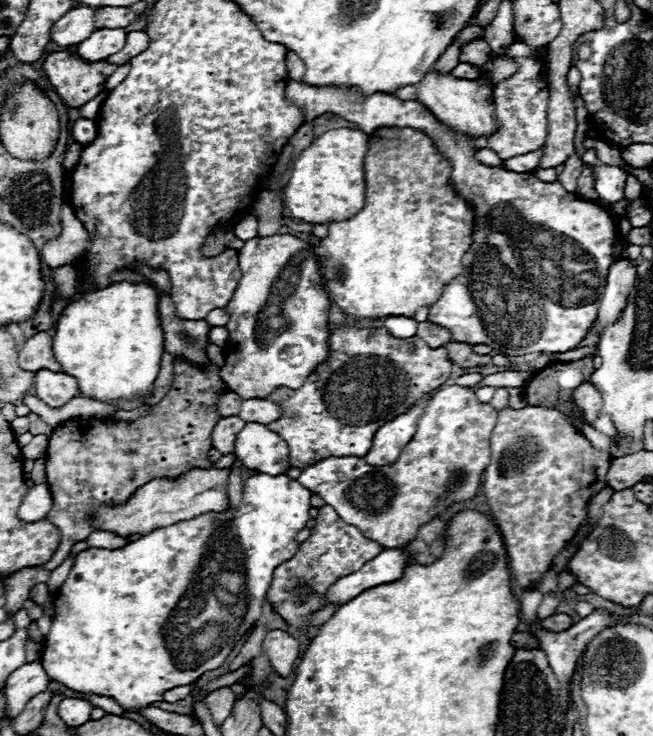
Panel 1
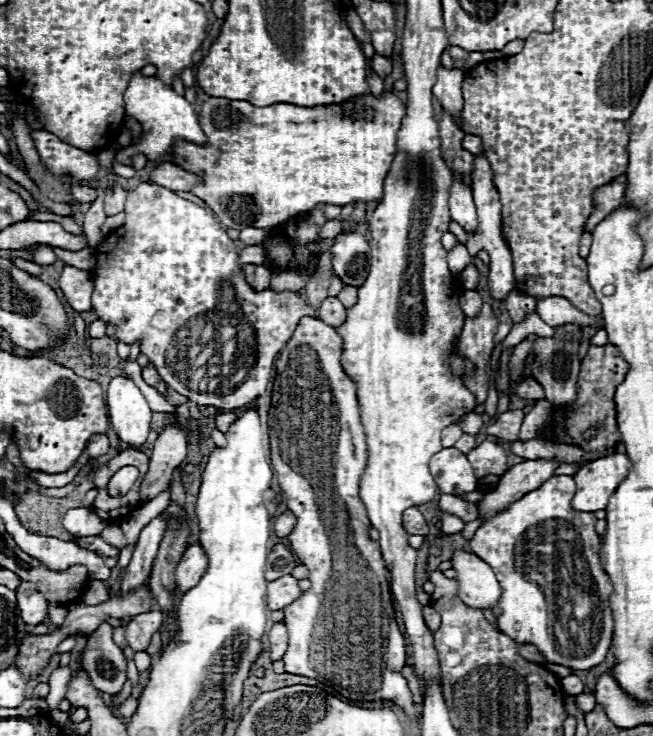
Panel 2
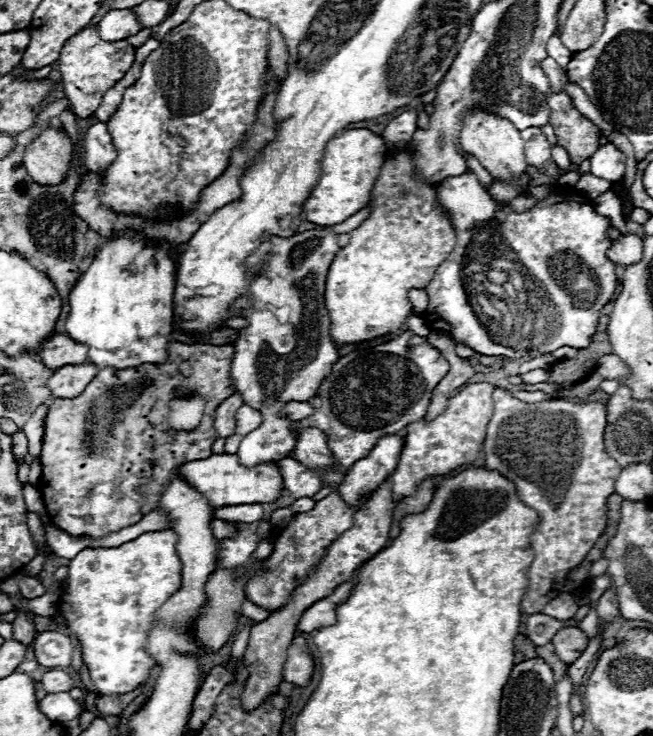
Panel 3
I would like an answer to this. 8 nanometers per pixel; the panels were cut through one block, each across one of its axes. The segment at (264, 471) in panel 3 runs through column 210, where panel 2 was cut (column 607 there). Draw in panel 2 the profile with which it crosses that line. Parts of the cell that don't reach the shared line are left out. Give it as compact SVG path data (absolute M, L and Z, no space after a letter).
M610 454L598 460L586 462L576 474L576 494L572 498L574 510L596 512L608 506L610 496L616 492L618 484L630 474L632 462L626 454Z

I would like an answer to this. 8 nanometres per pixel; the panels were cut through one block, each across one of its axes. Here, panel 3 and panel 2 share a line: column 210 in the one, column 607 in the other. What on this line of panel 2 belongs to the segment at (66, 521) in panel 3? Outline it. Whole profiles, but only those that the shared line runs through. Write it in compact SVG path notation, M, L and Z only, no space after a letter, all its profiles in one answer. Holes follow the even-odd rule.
M606 344L606 346L590 346L588 348L588 354L586 358L582 360L582 366L580 366L580 378L578 378L578 400L576 404L572 406L572 410L568 410L566 414L558 412L556 414L556 420L564 420L566 422L566 432L570 434L572 438L572 444L580 446L582 450L590 452L592 456L584 462L580 462L578 466L590 462L590 460L596 460L598 456L608 456L612 454L612 450L608 450L610 446L618 444L620 440L620 432L618 432L618 426L616 426L616 406L614 406L614 394L616 394L616 388L618 384L624 382L626 378L626 372L628 372L628 362L622 360L620 352L616 346L612 344ZM594 424L602 424L602 430L598 432L596 438L592 440L582 440L582 432Z

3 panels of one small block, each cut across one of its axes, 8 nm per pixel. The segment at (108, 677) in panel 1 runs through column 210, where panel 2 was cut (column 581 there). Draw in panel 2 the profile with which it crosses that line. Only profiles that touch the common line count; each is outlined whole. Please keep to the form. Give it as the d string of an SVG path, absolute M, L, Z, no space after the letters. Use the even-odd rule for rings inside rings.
M552 476L540 488L528 492L520 500L512 502L506 510L494 514L486 520L480 530L476 530L474 538L470 540L472 552L480 556L486 564L492 566L496 578L502 586L502 598L498 606L492 610L498 618L496 628L518 644L534 644L550 664L562 664L572 670L588 670L598 666L612 644L614 636L614 620L610 608L610 594L612 582L602 568L600 562L600 548L602 540L596 534L596 516L592 512L576 512L572 510L570 502L576 492L572 476ZM550 572L558 574L558 588L550 582ZM544 590L552 590L558 594L558 638L550 634L548 628L548 604Z

